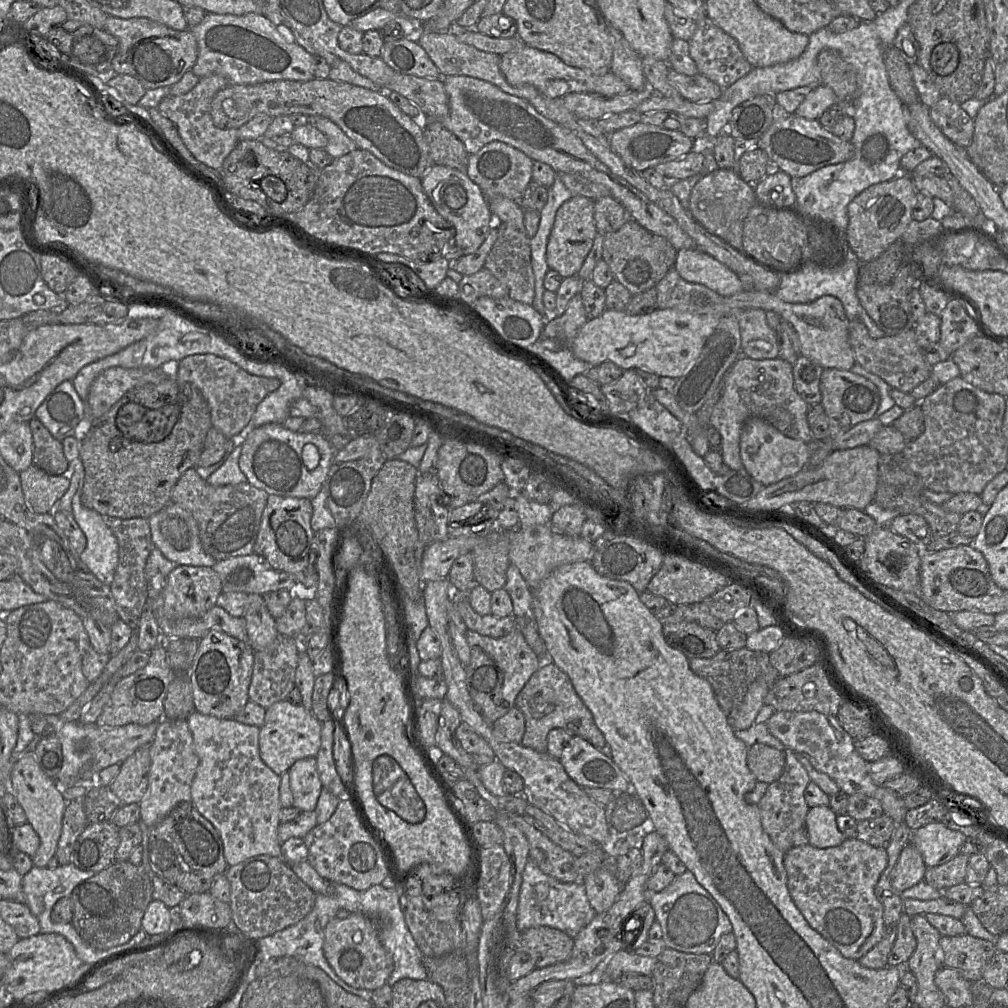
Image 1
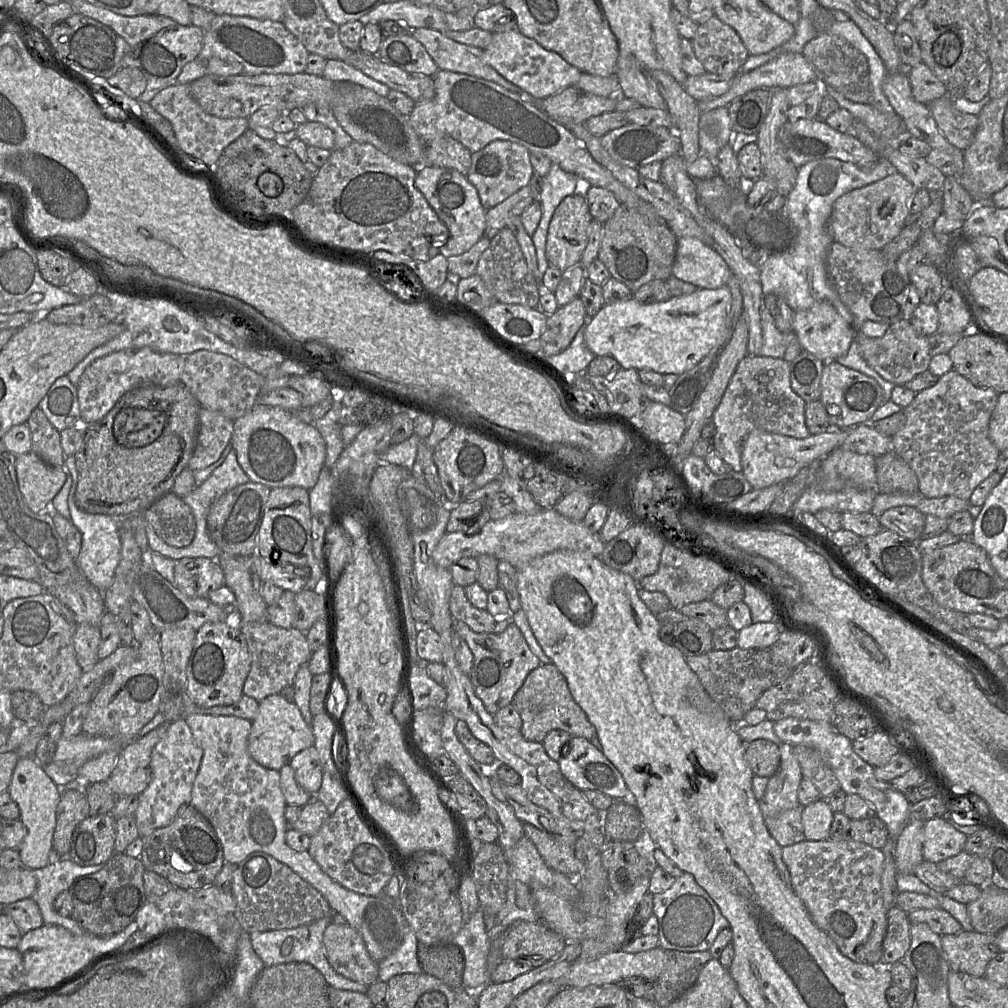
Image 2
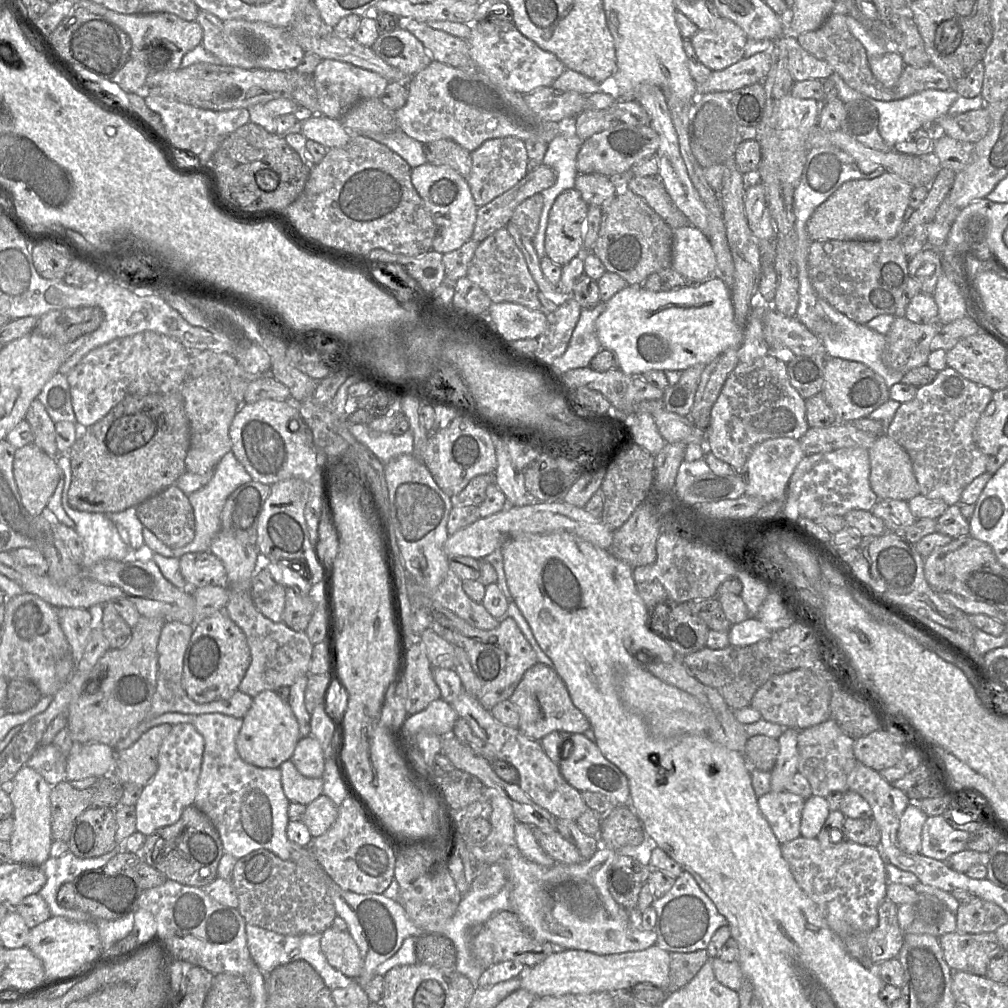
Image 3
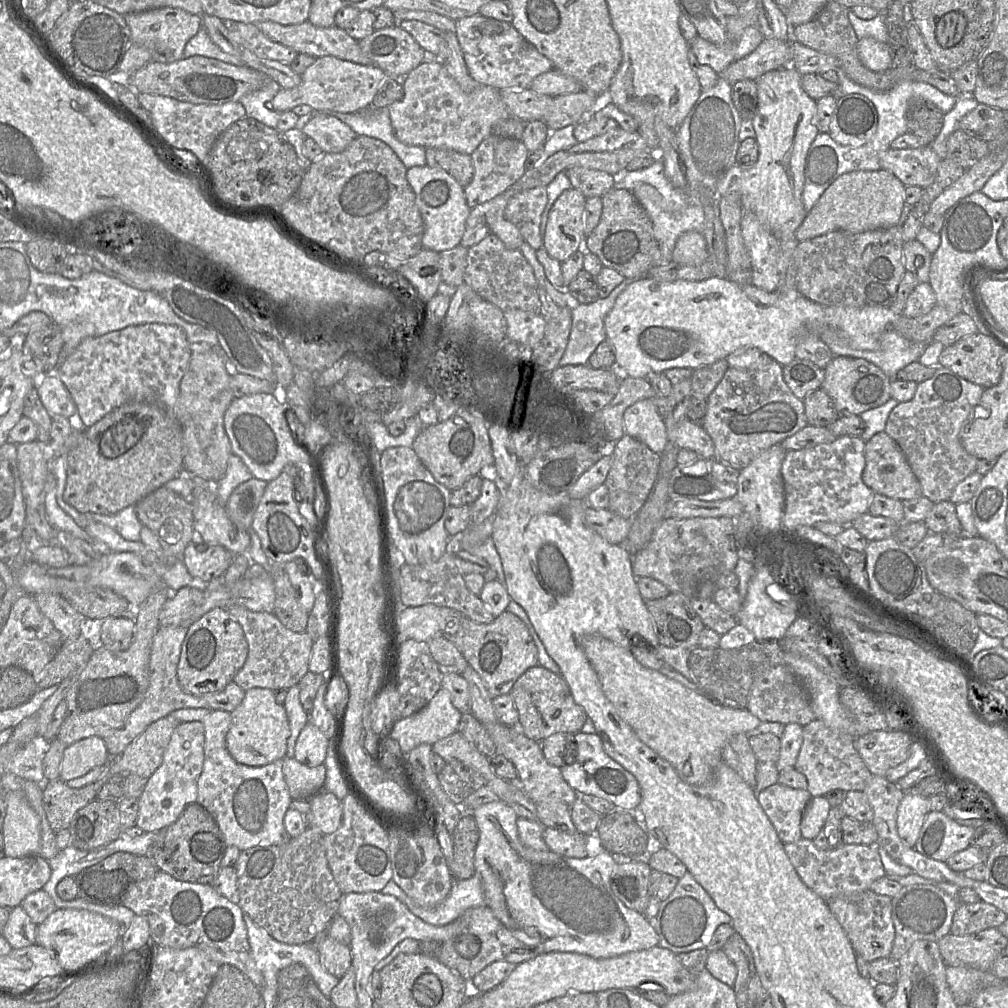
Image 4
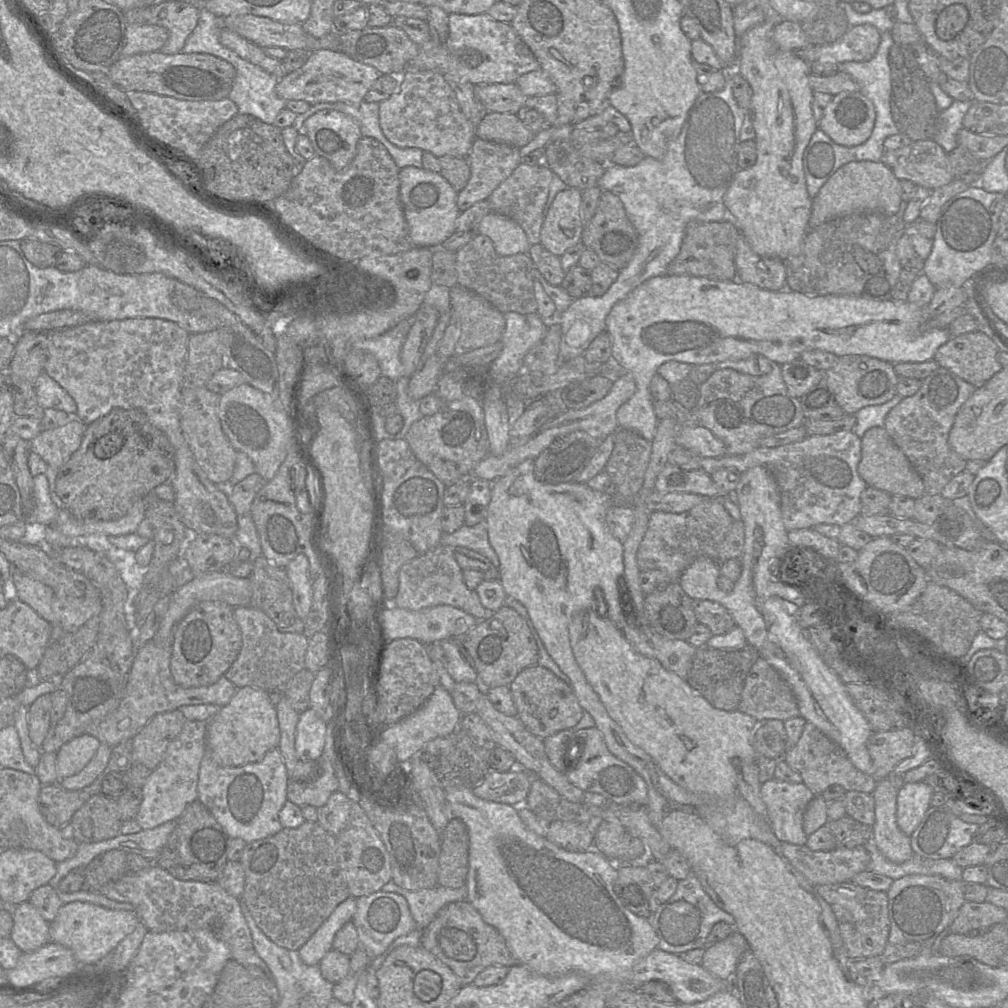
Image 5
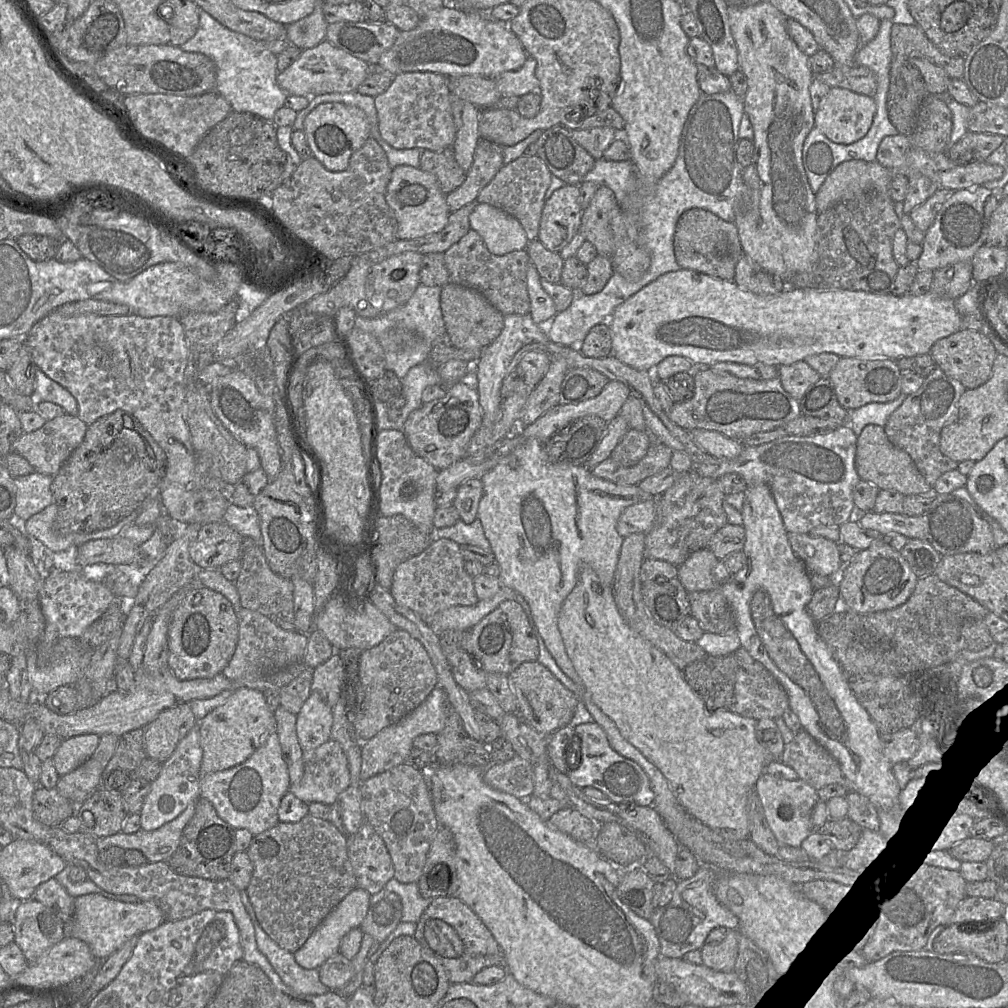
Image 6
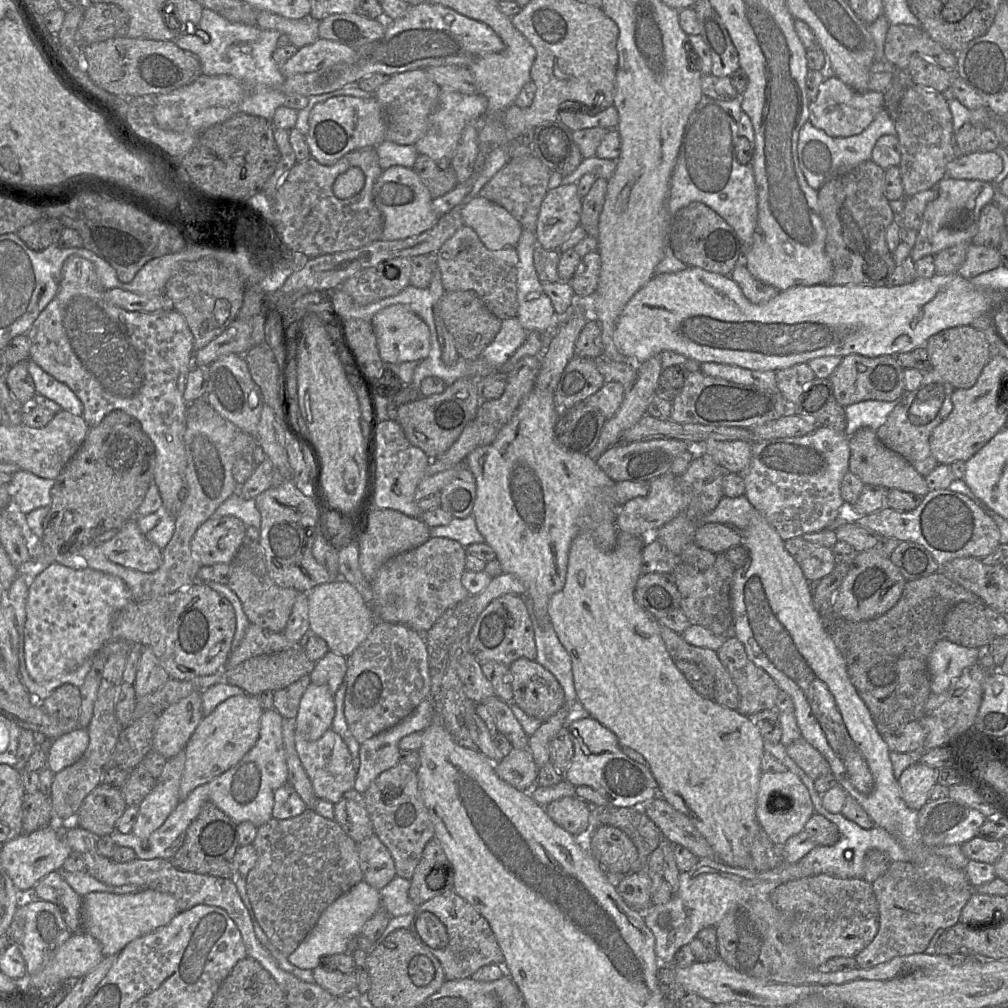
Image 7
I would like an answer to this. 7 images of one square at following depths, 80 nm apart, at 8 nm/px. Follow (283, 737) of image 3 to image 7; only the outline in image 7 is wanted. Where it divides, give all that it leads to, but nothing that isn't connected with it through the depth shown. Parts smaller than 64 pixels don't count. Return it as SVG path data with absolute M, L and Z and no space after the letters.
M237 695L220 703L201 720L184 747L186 760L179 788L180 800L185 800L196 787L229 770L253 748L259 738L263 711L257 696Z

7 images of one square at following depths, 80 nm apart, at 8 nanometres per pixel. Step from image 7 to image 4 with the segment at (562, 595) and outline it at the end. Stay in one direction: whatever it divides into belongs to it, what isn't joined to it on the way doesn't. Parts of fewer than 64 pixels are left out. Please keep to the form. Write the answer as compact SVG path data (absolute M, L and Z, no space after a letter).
M587 634L580 640L589 662L594 668L606 697L620 717L631 726L637 736L660 757L668 761L686 783L700 786L709 782L714 769L722 761L725 742L734 734L754 731L761 720L747 709L721 705L703 692L696 692L664 674L642 665L630 648L615 644L599 634Z

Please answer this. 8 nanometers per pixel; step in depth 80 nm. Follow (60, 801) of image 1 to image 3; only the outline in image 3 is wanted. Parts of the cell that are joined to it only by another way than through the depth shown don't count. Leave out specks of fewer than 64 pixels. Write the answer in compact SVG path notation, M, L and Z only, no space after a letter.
M25 765L15 774L8 786L13 804L13 833L9 840L11 862L41 866L50 857L52 844L51 802L52 786L33 768Z

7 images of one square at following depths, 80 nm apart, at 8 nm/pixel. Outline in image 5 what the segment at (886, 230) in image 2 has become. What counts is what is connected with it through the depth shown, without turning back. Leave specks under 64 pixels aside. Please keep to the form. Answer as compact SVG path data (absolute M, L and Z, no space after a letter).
M854 161L841 166L813 199L809 230L837 217L864 211L895 215L899 211L900 180L883 161Z

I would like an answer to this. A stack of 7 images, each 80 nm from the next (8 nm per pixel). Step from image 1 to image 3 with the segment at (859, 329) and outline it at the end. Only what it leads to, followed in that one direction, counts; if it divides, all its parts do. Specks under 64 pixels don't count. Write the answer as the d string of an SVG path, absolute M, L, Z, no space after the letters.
M937 315L937 320L926 324L914 323L909 319L907 319L905 316L895 317L895 319L893 320L889 328L889 331L885 335L886 343L881 355L881 359L885 367L890 372L900 373L904 375L905 373L907 373L913 368L925 365L927 363L928 356L931 352L930 350L931 340L933 339L933 337L941 327L942 327L942 324L938 322L938 315Z

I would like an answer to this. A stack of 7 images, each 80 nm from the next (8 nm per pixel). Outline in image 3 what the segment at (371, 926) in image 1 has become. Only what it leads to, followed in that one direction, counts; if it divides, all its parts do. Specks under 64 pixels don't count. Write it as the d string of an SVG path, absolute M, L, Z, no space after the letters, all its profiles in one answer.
M327 928L320 940L320 946L329 964L345 976L357 980L363 963L359 948L349 931Z

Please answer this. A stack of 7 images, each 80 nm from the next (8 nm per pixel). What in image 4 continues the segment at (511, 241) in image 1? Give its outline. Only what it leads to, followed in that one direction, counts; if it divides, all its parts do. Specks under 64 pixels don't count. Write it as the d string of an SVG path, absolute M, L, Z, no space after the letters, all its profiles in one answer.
M494 234L468 248L464 283L485 300L495 304L502 311L520 309L533 314L542 314L538 296L538 282L524 255L518 249L508 249Z

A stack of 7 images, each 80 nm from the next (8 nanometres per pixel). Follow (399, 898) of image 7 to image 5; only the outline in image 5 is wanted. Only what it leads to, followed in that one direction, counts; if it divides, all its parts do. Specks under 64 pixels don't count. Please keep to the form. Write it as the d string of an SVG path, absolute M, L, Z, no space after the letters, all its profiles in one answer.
M390 880L381 890L397 893L406 899L411 915L420 930L427 927L446 905L452 902L466 901L467 898L465 885L458 889L437 885L431 889L409 891Z

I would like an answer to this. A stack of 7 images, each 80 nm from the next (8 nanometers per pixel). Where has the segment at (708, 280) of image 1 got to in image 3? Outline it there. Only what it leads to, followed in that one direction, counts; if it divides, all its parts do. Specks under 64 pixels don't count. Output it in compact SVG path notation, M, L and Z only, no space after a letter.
M693 225L674 230L671 266L691 283L715 276L716 256L706 234Z

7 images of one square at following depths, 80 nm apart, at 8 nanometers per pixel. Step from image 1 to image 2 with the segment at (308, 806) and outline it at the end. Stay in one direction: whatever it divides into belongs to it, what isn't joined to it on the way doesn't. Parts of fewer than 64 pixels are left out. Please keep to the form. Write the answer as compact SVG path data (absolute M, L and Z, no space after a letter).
M315 746L298 752L289 764L297 784L311 795L316 795L322 784L323 768Z

